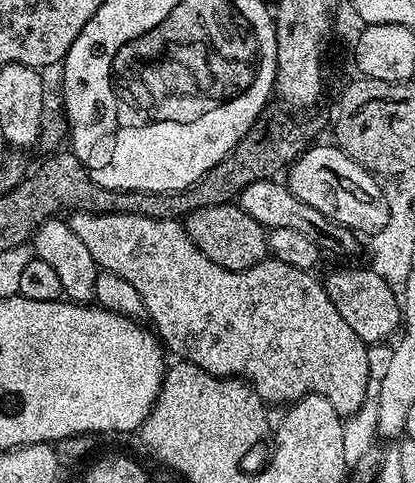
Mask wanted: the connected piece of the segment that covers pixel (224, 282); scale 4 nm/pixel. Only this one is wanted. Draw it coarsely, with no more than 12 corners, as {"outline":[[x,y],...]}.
{"outline":[[76,212],[177,359],[268,404],[369,401],[323,281],[227,270],[176,220]]}

